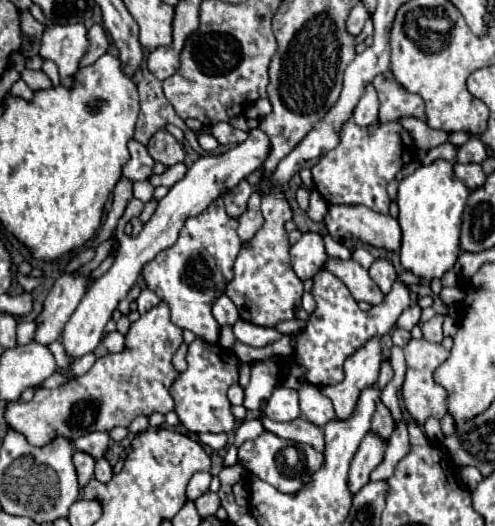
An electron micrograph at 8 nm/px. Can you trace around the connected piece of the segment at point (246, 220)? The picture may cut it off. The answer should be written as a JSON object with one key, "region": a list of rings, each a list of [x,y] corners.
{"region":[[[250,195],[250,203],[246,207],[246,211],[240,215],[238,219],[238,235],[242,241],[248,241],[250,237],[254,237],[254,233],[262,227],[264,219],[260,213],[260,195]]]}

